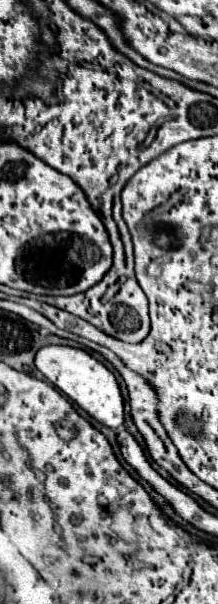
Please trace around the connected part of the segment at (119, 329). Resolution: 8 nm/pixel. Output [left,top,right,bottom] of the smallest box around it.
[34,253,150,343]

